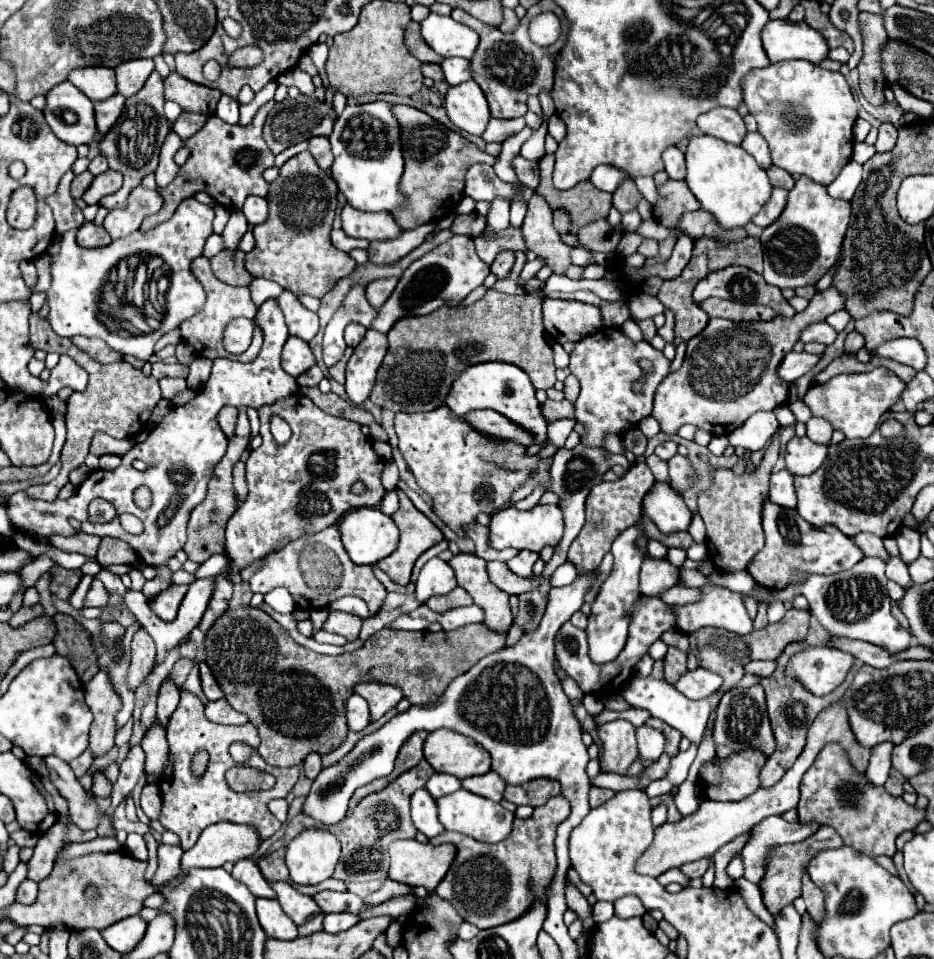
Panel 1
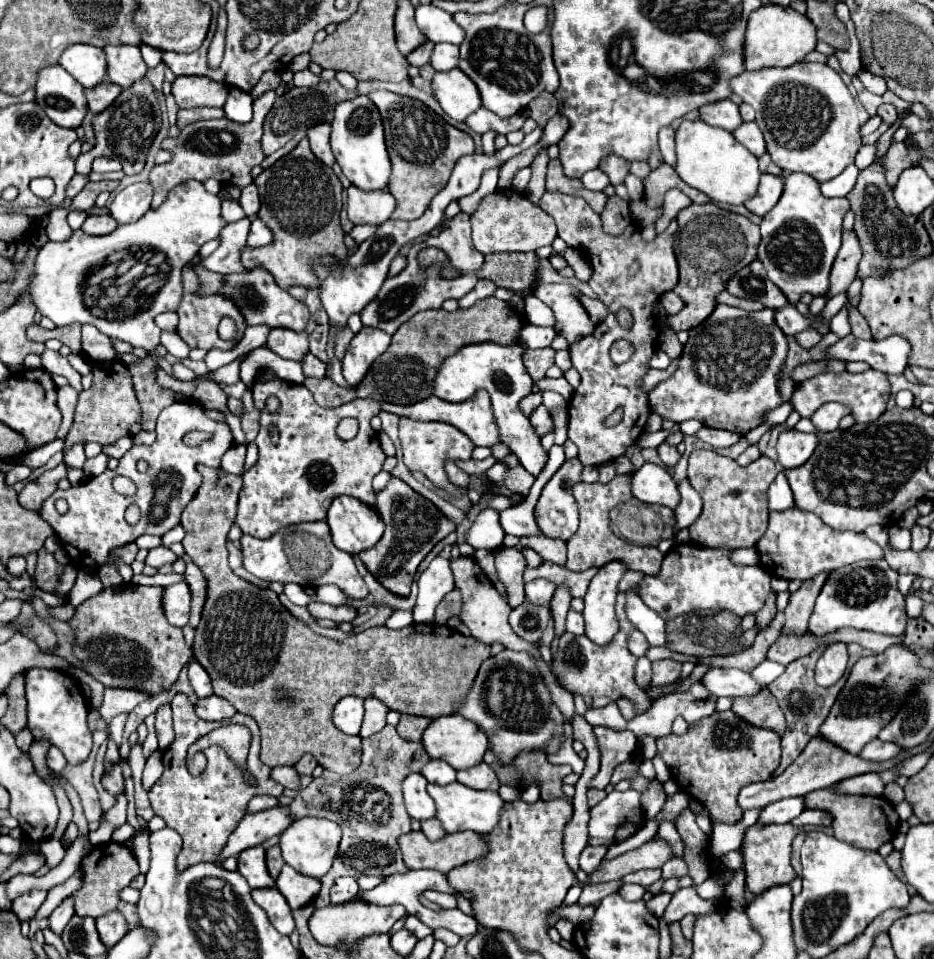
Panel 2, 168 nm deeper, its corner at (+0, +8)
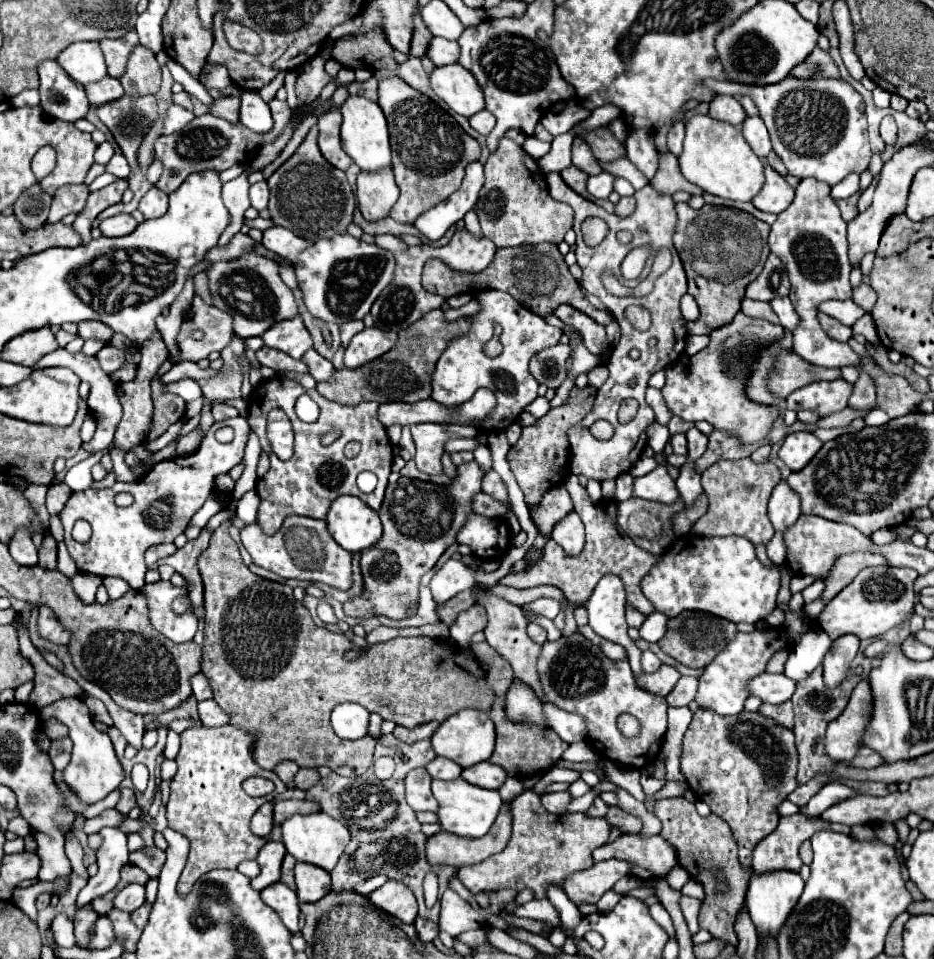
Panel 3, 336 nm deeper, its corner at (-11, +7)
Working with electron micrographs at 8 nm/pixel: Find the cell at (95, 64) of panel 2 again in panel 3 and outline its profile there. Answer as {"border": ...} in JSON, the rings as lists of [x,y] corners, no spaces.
{"border":[[[94,41],[92,43],[72,43],[72,45],[68,45],[58,55],[56,61],[80,85],[94,83],[94,81],[108,75],[100,45],[94,43]]]}

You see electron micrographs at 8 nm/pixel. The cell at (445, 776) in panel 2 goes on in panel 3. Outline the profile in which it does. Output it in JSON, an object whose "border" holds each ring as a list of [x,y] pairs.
{"border":[[[434,757],[434,759],[426,765],[426,771],[428,771],[430,777],[434,777],[434,779],[452,781],[452,779],[458,779],[458,777],[460,777],[462,767],[460,767],[458,763],[454,763],[452,759],[446,759],[446,757]]]}

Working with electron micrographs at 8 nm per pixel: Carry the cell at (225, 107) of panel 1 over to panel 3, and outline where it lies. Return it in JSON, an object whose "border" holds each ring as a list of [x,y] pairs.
{"border":[[[254,91],[242,93],[242,107],[240,107],[240,123],[246,125],[250,131],[266,133],[272,127],[272,115],[268,103]]]}

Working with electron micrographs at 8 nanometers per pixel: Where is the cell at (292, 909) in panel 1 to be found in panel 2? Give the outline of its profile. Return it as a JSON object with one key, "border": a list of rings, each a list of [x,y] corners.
{"border":[[[287,864],[283,866],[279,878],[275,880],[275,886],[281,890],[287,904],[291,906],[291,910],[311,904],[315,900],[317,892],[319,892],[319,888],[321,888],[317,878],[303,876],[303,874],[299,874],[297,870],[293,870]]]}

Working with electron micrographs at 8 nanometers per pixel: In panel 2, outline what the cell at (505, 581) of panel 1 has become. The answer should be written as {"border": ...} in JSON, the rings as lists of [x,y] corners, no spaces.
{"border":[[[477,550],[473,558],[475,558],[475,562],[483,568],[483,572],[485,572],[491,580],[497,580],[497,578],[499,578],[499,576],[497,576],[497,570],[495,570],[493,552],[489,552],[489,550]]]}

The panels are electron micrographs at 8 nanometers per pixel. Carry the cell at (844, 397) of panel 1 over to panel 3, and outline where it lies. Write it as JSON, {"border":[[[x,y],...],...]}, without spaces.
{"border":[[[844,379],[836,381],[818,381],[812,385],[806,385],[786,397],[786,407],[794,411],[814,411],[822,417],[842,411],[846,407],[846,401],[852,393],[852,385]]]}

